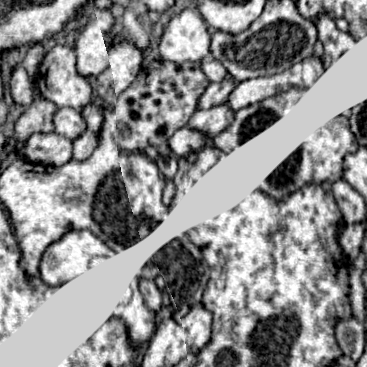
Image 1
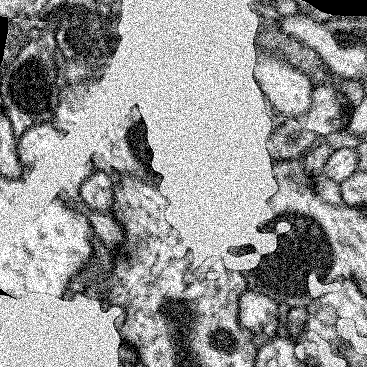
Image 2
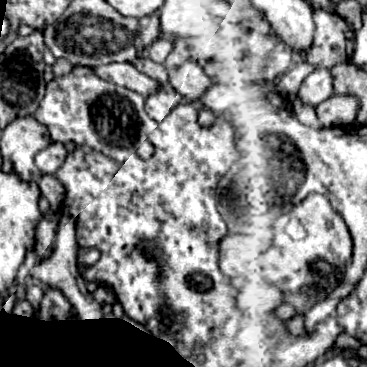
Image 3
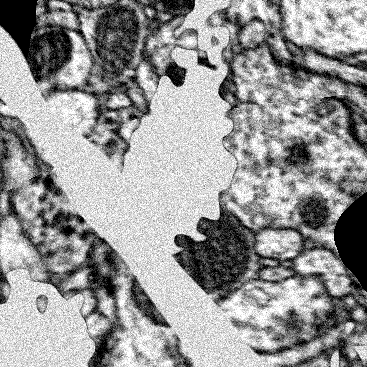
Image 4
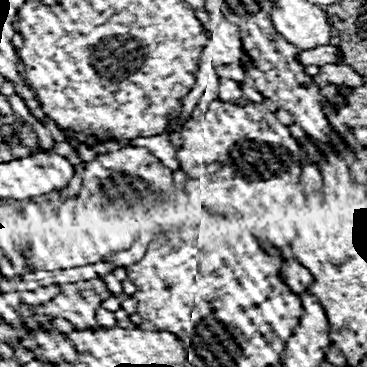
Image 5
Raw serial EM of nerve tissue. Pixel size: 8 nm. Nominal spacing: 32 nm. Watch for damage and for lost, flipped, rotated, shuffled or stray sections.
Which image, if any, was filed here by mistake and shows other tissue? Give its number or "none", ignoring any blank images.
5

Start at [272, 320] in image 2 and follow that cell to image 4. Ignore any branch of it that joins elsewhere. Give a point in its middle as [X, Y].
[275, 244]

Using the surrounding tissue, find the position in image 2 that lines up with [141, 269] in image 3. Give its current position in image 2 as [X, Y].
[163, 329]

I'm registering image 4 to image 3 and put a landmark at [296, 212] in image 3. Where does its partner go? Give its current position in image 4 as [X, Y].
[237, 294]

